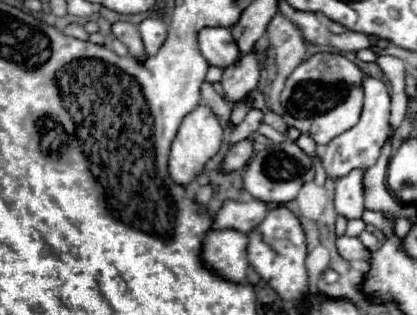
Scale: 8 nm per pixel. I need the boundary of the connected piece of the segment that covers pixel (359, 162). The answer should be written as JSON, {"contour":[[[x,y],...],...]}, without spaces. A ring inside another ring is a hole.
{"contour":[[[365,76],[363,80],[363,92],[365,92],[365,106],[361,112],[361,118],[357,122],[357,126],[353,126],[351,130],[343,132],[341,136],[333,138],[325,152],[321,154],[321,164],[327,172],[327,178],[337,180],[343,178],[345,174],[349,174],[351,170],[359,168],[359,170],[367,170],[371,168],[381,152],[381,146],[385,144],[387,136],[389,136],[389,108],[391,108],[391,96],[385,88],[385,84],[377,78]]]}

